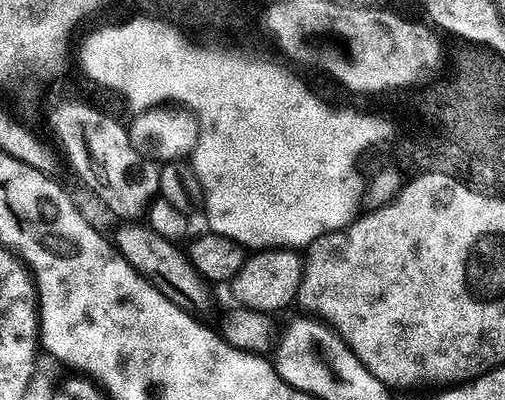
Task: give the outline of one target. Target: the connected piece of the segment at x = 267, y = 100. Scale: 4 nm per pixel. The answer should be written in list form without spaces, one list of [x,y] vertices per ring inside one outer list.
[[[129,17],[117,26],[100,26],[97,30],[90,31],[80,46],[80,66],[84,69],[84,74],[89,78],[90,83],[98,86],[104,82],[108,83],[108,86],[115,86],[116,90],[126,94],[128,100],[135,102],[135,105],[142,106],[145,103],[155,102],[156,99],[173,97],[183,98],[184,102],[191,103],[196,108],[203,129],[197,132],[197,142],[190,153],[190,165],[192,171],[196,173],[198,190],[202,198],[204,194],[204,214],[208,217],[207,229],[211,233],[221,234],[234,240],[239,246],[257,251],[269,248],[304,248],[318,236],[348,226],[353,218],[357,217],[362,203],[364,178],[363,176],[361,178],[358,172],[358,158],[380,138],[375,126],[377,119],[368,112],[359,112],[352,108],[344,110],[332,106],[312,92],[287,65],[275,66],[272,62],[263,62],[260,58],[251,58],[248,54],[227,50],[224,47],[227,45],[224,44],[203,46],[202,43],[194,42],[188,37],[190,36],[187,33],[178,32],[155,20],[134,20]]]

